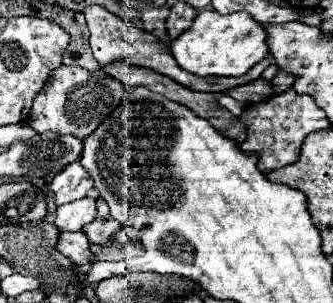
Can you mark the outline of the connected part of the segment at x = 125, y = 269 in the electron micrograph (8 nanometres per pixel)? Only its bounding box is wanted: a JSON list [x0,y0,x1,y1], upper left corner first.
[88,260,130,282]

